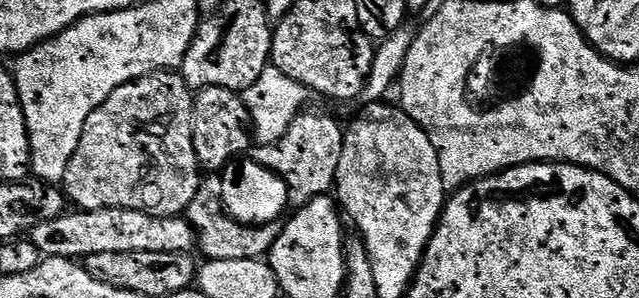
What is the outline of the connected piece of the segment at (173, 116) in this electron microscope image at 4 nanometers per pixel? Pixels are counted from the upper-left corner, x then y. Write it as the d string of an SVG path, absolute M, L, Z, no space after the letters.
M155 71L118 86L92 115L101 115L105 127L113 123L113 133L121 131L119 143L132 143L139 151L135 183L127 191L127 203L117 208L137 210L156 217L177 217L186 212L201 182L201 168L192 143L194 94L180 72Z

